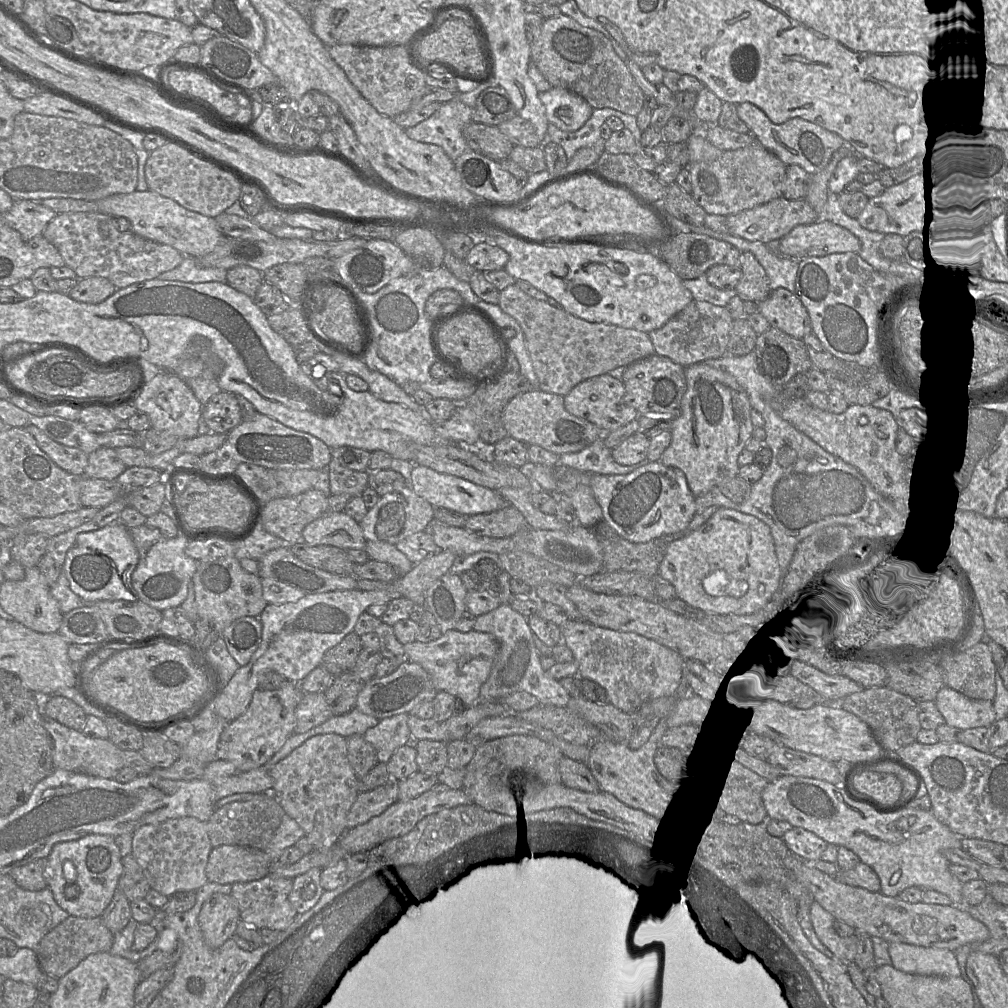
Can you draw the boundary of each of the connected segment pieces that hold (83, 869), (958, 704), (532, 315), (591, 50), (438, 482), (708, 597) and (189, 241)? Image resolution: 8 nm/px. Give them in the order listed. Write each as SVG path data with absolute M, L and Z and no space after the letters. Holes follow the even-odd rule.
M87 835L77 840L60 842L54 845L46 858L43 876L47 888L51 890L57 904L70 916L94 918L100 917L112 901L122 871L122 856L114 837ZM74 874L75 879L72 881ZM66 883L78 886L79 894L77 897L68 898L65 895Z
M948 686L939 690L934 702L945 723L960 730L989 728L996 721L992 701L968 698Z
M516 284L506 287L499 293L499 307L520 324L525 338L527 351L538 378L538 389L560 396L568 394L579 383L609 371L626 367L655 353L648 333L620 326L587 322L573 316L564 309L557 309L545 301L525 294Z
M560 14L544 20L539 35L531 39L530 50L531 62L553 87L580 95L594 109L611 108L632 116L643 109L645 94L601 32Z
M422 465L413 466L411 488L418 496L429 502L436 509L446 508L468 516L490 513L509 505L497 491Z
M718 508L698 529L668 544L659 575L674 586L676 598L687 604L707 613L736 615L752 614L766 606L782 579L769 526L755 516L725 508Z
M151 190L113 194L96 202L98 212L129 219L134 233L146 239L172 246L184 256L204 256L212 252L226 237L218 229L215 218L190 211L176 201Z

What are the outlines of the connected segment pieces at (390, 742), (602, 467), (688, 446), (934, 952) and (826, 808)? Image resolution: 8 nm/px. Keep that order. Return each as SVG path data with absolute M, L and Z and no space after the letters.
M402 713L379 721L363 734L364 739L383 756L389 756L397 748L414 741L408 727L409 714Z
M598 438L579 452L559 455L559 466L576 469L582 473L600 475L625 475L648 463L623 466L612 458L612 450L604 444L604 438Z
M700 362L685 367L687 389L671 431L671 443L660 457L666 467L680 469L694 497L738 476L738 456L752 438L751 404L735 378Z
M889 942L892 966L919 975L961 976L954 951L945 948Z
M779 776L767 784L762 792L762 802L767 816L773 821L786 821L794 828L812 832L828 844L843 846L854 852L861 863L871 867L880 880L880 893L897 897L904 889L912 886L931 889L947 895L952 905L963 905L962 885L949 870L951 861L947 851L962 847L963 837L941 823L930 810L910 808L909 804L888 812L880 812L871 806L850 799L841 785L833 785L823 780Z

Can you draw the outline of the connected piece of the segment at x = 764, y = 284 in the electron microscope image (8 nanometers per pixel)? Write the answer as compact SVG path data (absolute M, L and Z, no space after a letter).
M749 251L742 252L742 276L735 289L743 301L761 302L770 293L769 278L756 257Z

